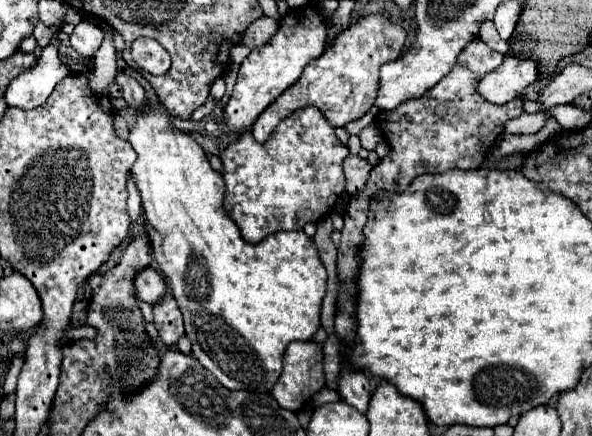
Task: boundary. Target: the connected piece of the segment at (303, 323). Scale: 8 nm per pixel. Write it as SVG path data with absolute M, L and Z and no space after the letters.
M158 103L156 107L148 107L144 105L138 111L138 117L134 121L134 125L130 127L130 145L134 147L134 151L138 153L136 163L130 167L130 173L134 177L134 183L138 187L140 193L140 201L142 201L142 219L146 223L146 235L148 235L148 243L152 249L152 257L158 263L162 275L166 277L168 287L172 289L172 295L176 297L176 303L184 315L184 325L186 325L186 335L192 341L192 355L208 369L212 371L212 375L226 387L232 391L254 391L254 393L270 393L272 387L276 385L280 373L282 373L282 357L284 351L288 347L288 343L292 341L310 341L314 337L314 333L320 327L320 307L322 307L322 299L326 295L326 269L320 261L318 249L316 245L308 239L308 235L304 231L278 231L268 235L264 241L260 241L258 245L250 245L240 237L240 231L236 227L236 223L232 223L230 215L224 211L222 199L224 199L224 177L220 173L216 173L208 159L206 153L202 151L202 147L188 135L182 133L180 129L176 129L170 123L170 113L168 109L164 109L162 103Z

